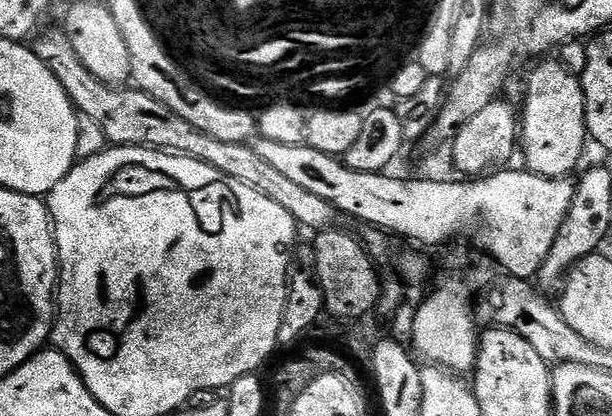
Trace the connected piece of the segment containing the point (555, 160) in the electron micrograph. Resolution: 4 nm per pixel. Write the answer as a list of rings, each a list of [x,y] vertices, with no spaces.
[[[543,58],[536,64],[539,65],[527,76],[523,112],[521,108],[521,156],[523,152],[526,171],[562,180],[572,175],[583,156],[583,147],[589,144],[583,81],[569,74],[558,59]]]

